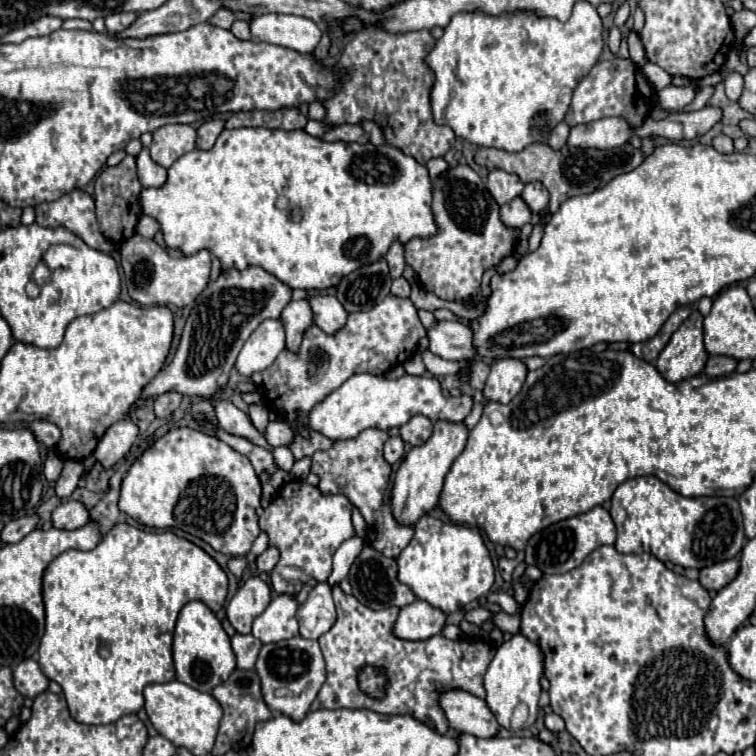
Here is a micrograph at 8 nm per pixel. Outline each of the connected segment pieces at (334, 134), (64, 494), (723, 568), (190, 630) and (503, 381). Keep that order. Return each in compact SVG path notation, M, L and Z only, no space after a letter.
M339 125L339 127L331 127L329 131L325 131L325 135L321 137L323 141L355 141L355 143L367 143L369 135L363 131L363 127L359 125Z
M65 463L63 473L61 473L61 477L57 479L57 483L55 483L55 495L57 495L59 499L69 499L69 495L73 493L73 489L75 489L77 483L79 483L81 471L83 471L81 465Z
M731 559L731 561L721 561L719 565L711 565L707 569L699 571L699 583L705 589L723 589L725 585L729 585L737 573L739 573L739 559Z
M201 601L187 603L179 613L177 627L173 633L173 663L177 679L203 693L211 693L215 685L227 681L227 677L237 667L227 633L223 631L219 619L211 613L211 609L205 607Z
M499 359L491 365L483 397L487 401L507 405L523 387L527 377L527 367L519 359Z

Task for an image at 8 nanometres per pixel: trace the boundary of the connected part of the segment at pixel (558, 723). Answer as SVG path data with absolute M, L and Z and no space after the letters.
M549 713L549 715L545 715L545 727L553 733L559 733L559 731L565 729L565 723L557 713Z

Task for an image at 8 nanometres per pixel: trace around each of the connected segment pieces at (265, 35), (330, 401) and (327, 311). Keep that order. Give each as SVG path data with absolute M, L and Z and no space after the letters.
M267 13L251 21L251 35L263 43L311 55L321 41L321 29L305 17Z
M361 373L347 379L339 389L329 393L323 401L319 401L311 413L307 415L307 425L337 441L337 439L355 439L361 431L375 427L375 429L391 429L405 425L415 415L425 415L431 421L451 421L461 423L473 409L473 397L471 395L459 395L459 397L445 397L441 393L441 385L437 379L429 377L411 377L403 375L399 379L387 379L381 375Z
M317 295L309 303L315 315L315 325L319 325L319 329L323 329L327 335L339 333L339 329L343 329L343 325L347 323L347 311L343 309L343 305L339 305L337 297Z

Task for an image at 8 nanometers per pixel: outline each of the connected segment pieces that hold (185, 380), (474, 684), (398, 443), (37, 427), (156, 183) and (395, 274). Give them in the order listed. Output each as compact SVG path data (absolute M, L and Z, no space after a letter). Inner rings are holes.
M249 267L245 271L225 269L217 281L205 287L197 297L191 315L183 329L183 347L177 349L171 365L163 367L141 391L141 397L131 409L139 409L147 399L155 399L163 393L177 391L181 395L197 395L213 403L217 393L225 389L229 373L237 361L237 355L247 337L265 319L279 319L283 307L291 301L291 289L283 285L275 275L261 267Z
M339 585L333 587L333 599L337 605L335 625L319 637L323 657L327 661L327 681L323 683L311 709L371 709L385 715L413 715L437 733L449 733L447 719L437 703L437 691L445 687L465 689L477 697L485 697L483 673L495 655L493 643L485 643L475 637L447 639L435 635L427 641L403 641L391 633L399 607L373 611L361 605L353 595L345 595ZM363 667L375 667L385 671L387 687L381 699L375 699L359 689L359 671Z
M389 437L387 443L385 443L385 449L383 449L383 457L389 465L397 463L401 457L403 457L403 439L401 437Z
M33 421L29 427L35 433L37 441L45 445L57 445L61 441L61 429L49 421Z
M147 147L137 155L137 173L143 187L161 187L167 181L167 169L151 161Z
M395 241L387 253L387 263L389 263L389 269L391 269L391 277L393 279L399 279L403 275L403 269L405 269L405 259L403 259L403 245L399 241Z

